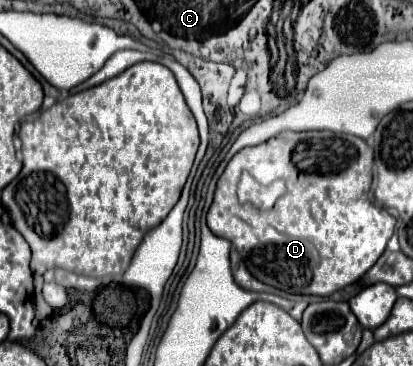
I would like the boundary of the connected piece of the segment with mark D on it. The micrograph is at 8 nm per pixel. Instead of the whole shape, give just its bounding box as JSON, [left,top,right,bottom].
[206,133,396,297]

